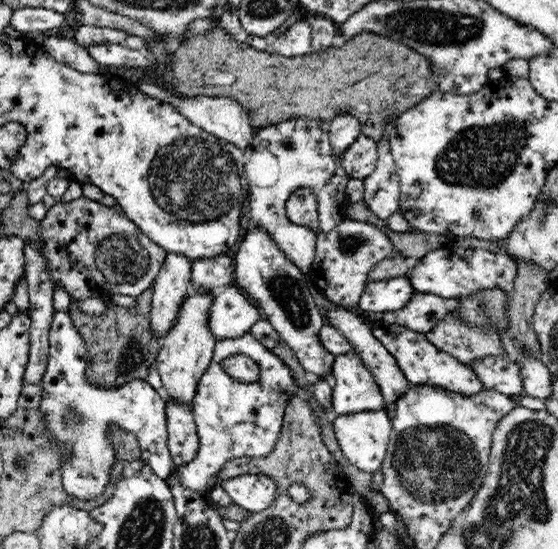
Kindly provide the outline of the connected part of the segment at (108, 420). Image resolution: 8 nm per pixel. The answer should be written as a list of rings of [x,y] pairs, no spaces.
[[[55,311],[49,332],[50,348],[49,360],[47,363],[44,378],[42,378],[42,400],[38,411],[43,414],[43,420],[47,422],[47,427],[51,436],[55,438],[57,446],[65,446],[63,450],[70,450],[70,460],[62,464],[62,484],[64,490],[78,500],[92,500],[104,492],[108,481],[110,481],[111,469],[117,462],[116,451],[112,443],[108,440],[108,434],[112,428],[121,428],[128,437],[138,439],[142,451],[143,460],[150,466],[150,469],[162,479],[168,478],[175,470],[175,465],[168,448],[168,431],[166,402],[160,398],[160,394],[150,386],[148,381],[142,379],[132,379],[130,382],[118,386],[118,388],[101,388],[86,377],[89,354],[85,344],[73,326],[69,311]]]

